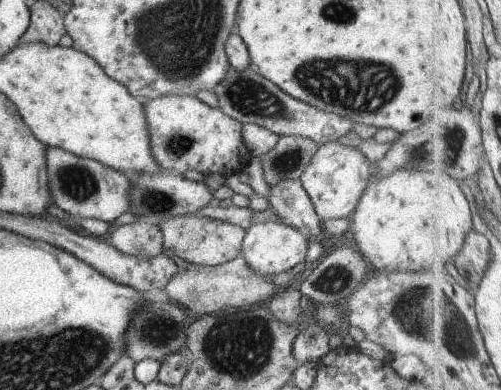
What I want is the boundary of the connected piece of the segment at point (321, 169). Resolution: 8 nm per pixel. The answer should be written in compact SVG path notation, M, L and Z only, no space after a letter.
M337 140L316 146L305 171L300 175L300 182L319 221L324 223L327 219L347 219L368 186L371 171L370 161L355 146L343 145Z

